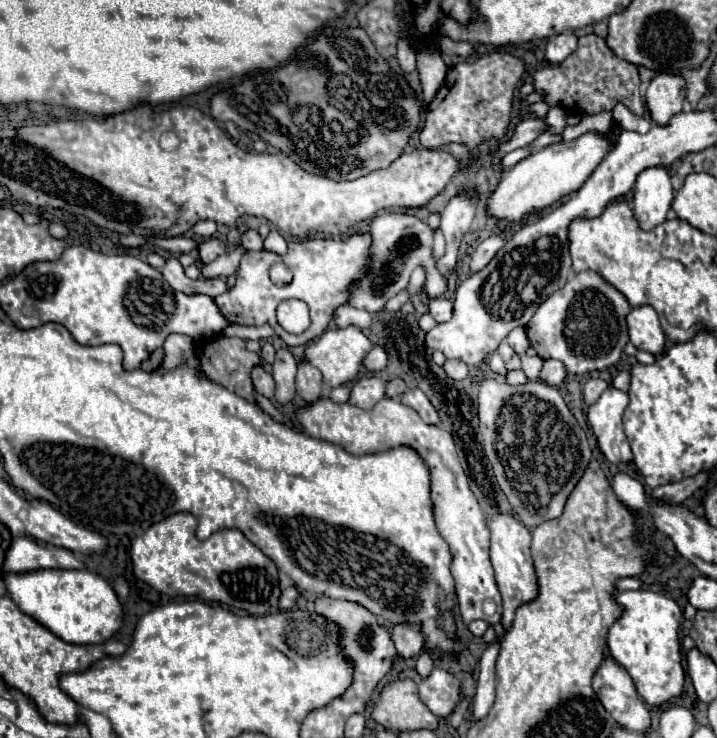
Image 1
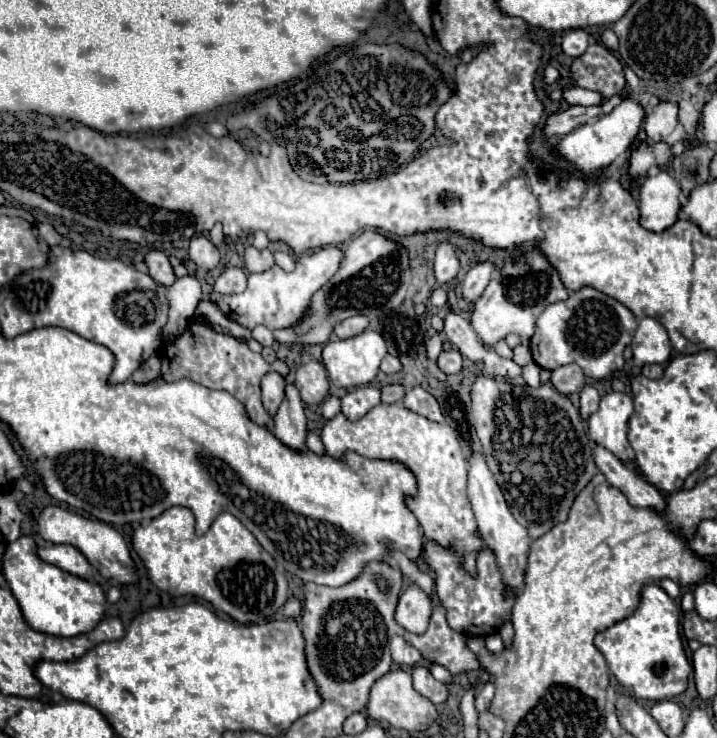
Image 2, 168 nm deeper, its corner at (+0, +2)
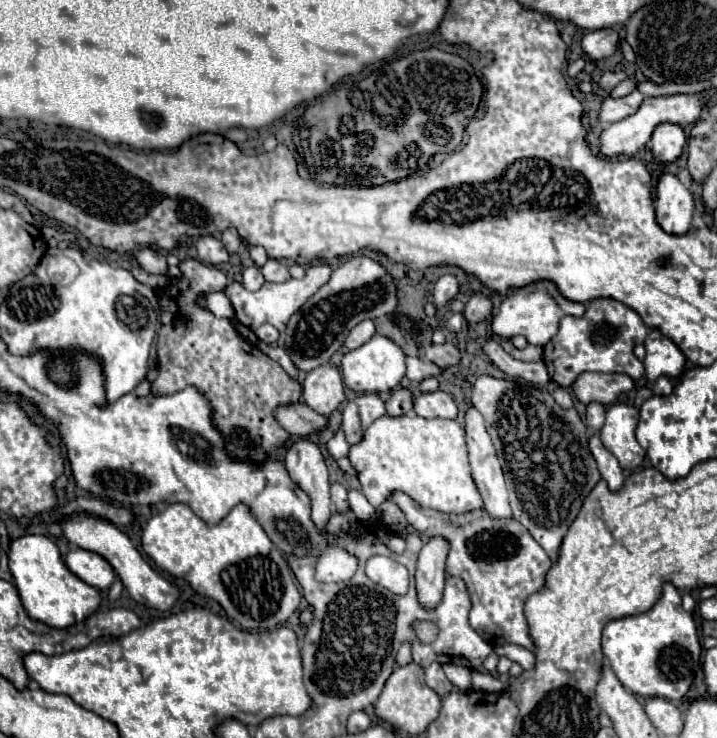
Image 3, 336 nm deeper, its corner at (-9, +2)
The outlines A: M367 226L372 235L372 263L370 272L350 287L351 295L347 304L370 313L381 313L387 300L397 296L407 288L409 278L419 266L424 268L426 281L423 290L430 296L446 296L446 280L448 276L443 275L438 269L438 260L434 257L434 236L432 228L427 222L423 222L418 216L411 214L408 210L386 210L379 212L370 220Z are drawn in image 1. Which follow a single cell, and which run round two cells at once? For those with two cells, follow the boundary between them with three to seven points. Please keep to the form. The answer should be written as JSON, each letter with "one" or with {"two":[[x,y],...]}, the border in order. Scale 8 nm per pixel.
{"A":"one"}

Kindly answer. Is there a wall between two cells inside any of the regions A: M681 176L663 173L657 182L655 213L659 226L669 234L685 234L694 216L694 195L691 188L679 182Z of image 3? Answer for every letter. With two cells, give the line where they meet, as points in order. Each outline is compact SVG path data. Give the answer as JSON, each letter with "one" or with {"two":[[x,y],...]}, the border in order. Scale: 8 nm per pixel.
{"A":"one"}

